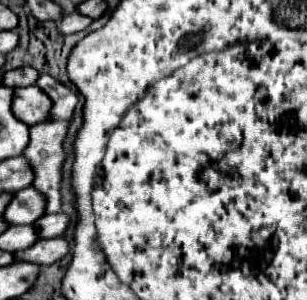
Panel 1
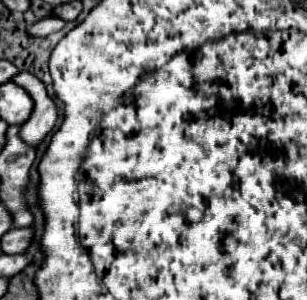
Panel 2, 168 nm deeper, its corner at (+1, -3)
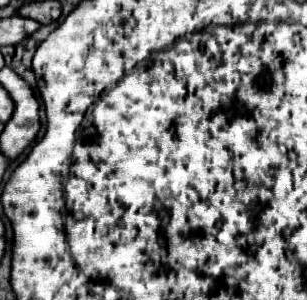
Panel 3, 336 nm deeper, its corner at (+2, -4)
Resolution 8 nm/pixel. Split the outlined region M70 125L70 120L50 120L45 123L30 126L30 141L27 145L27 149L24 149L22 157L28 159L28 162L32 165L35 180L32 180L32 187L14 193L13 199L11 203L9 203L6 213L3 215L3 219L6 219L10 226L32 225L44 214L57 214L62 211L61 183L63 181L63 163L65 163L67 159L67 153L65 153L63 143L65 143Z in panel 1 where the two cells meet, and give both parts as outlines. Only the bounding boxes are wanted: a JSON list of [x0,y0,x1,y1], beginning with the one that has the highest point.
[[22,120,70,214],[3,187,47,226]]

